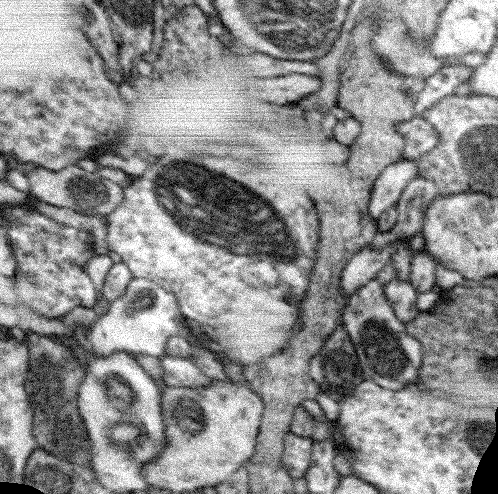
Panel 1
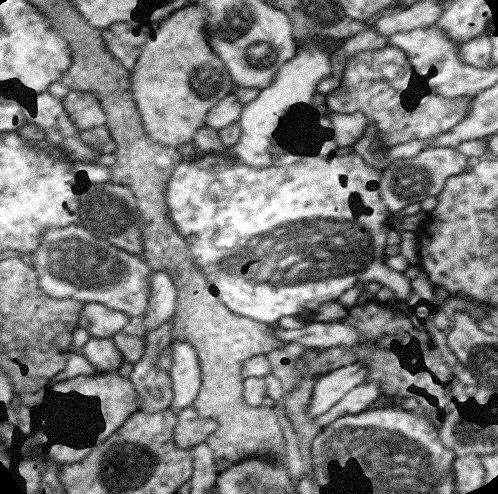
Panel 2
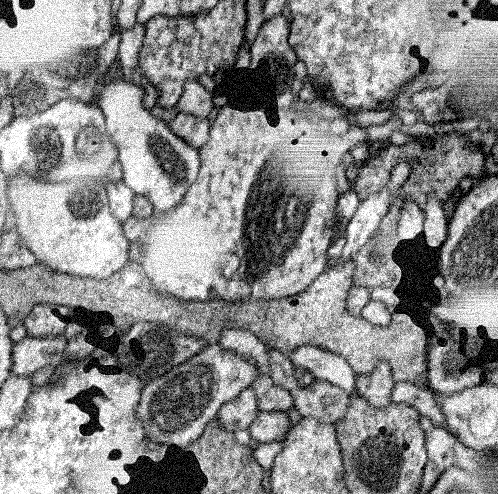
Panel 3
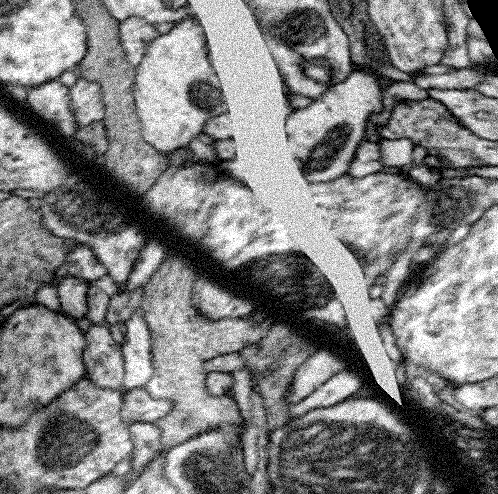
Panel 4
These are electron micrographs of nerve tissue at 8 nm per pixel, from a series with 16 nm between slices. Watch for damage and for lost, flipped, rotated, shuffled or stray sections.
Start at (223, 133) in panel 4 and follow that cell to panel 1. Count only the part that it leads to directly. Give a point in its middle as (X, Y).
(175, 371)

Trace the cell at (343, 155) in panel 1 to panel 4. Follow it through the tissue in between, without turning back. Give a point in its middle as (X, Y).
(228, 363)

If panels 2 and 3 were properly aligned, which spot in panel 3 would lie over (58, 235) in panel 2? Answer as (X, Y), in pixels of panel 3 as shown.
(143, 406)

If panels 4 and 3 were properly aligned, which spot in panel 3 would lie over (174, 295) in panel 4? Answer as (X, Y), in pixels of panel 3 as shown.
(274, 313)

